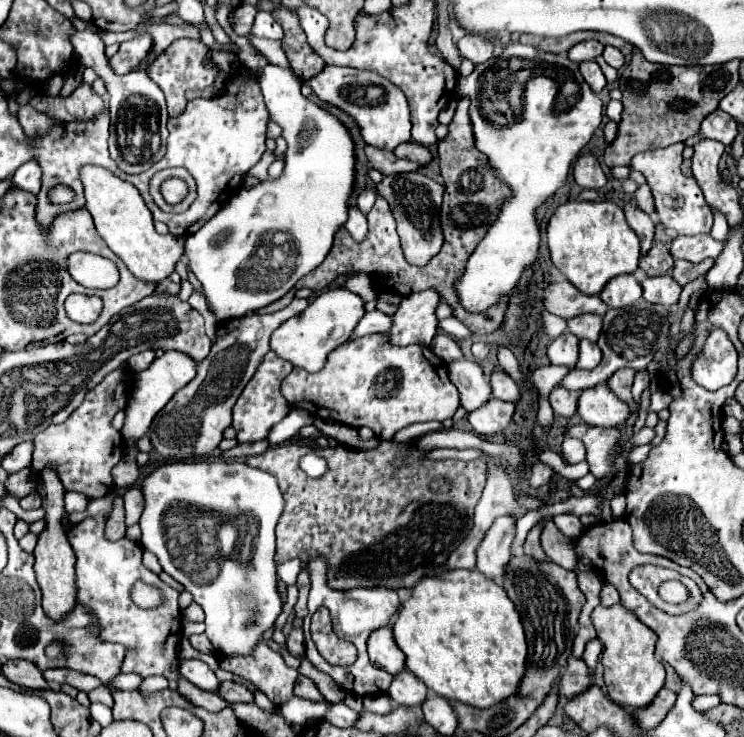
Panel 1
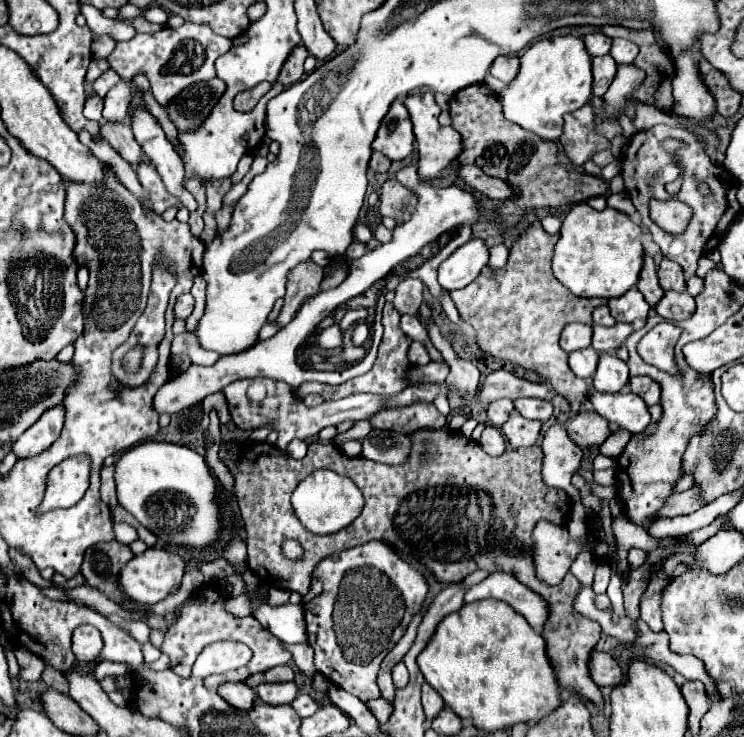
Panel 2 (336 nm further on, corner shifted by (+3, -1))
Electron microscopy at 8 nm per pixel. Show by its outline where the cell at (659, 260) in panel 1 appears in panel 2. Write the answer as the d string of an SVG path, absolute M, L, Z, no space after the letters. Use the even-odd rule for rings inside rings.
M663 259L657 275L659 275L659 285L663 287L663 291L685 291L683 269L675 261Z

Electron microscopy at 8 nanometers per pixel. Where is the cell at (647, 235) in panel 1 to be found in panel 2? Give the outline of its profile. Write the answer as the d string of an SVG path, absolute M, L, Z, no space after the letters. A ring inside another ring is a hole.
M645 255L645 265L643 265L643 271L641 271L641 279L637 283L637 289L643 293L643 297L647 299L647 303L651 307L655 307L655 303L659 303L659 299L665 295L665 291L661 289L659 281L657 281L655 263L649 255Z

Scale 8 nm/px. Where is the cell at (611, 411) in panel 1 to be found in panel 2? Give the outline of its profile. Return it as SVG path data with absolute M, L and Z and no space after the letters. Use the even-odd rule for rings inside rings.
M591 389L589 401L601 417L621 425L629 433L643 433L651 425L651 415L645 401L631 391L599 393Z

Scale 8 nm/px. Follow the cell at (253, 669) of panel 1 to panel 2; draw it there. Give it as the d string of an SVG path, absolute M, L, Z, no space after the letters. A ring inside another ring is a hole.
M217 583L201 587L193 599L183 603L183 607L179 609L179 621L165 633L165 641L161 645L161 651L165 655L169 655L169 661L171 661L169 667L179 677L191 677L191 667L193 667L197 655L203 651L205 645L215 643L215 641L225 641L225 639L245 643L253 651L251 661L245 667L241 667L241 669L237 669L233 673L207 677L205 687L209 691L213 691L213 687L219 687L219 685L229 683L229 681L233 681L233 683L235 681L245 681L249 675L263 673L263 671L267 671L271 667L277 667L277 665L285 665L291 659L291 653L287 649L283 649L283 643L279 639L275 639L275 635L271 635L267 629L263 629L257 619L251 619L251 617L241 619L241 617L231 615L225 609L225 601L227 601L227 595L223 593L223 589ZM187 613L195 613L195 617L187 621Z

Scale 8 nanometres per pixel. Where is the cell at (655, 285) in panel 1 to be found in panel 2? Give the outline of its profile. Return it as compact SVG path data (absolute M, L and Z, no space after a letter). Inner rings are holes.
M667 291L665 297L655 305L655 311L669 321L683 321L695 313L695 299L687 291Z

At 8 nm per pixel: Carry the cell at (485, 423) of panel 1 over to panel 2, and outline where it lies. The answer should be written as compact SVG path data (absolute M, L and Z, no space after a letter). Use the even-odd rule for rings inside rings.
M515 411L501 429L503 429L503 435L507 437L509 445L513 449L519 449L519 447L531 447L537 443L541 425L543 425L541 421L529 421Z

